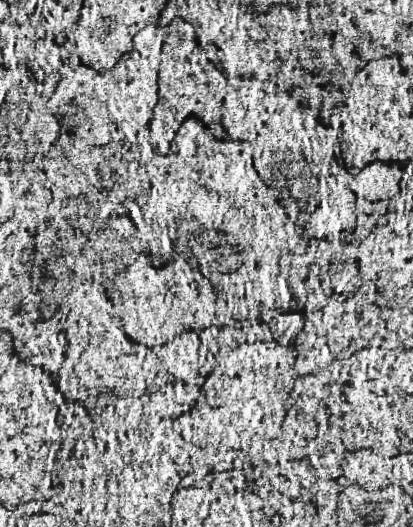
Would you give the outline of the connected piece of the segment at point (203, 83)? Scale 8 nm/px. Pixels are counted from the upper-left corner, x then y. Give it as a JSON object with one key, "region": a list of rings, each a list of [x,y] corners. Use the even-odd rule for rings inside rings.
{"region":[[[174,18],[162,30],[162,40],[164,40],[162,50],[154,58],[154,72],[158,78],[158,102],[148,122],[148,140],[152,148],[166,150],[174,136],[176,126],[188,116],[200,120],[216,140],[226,140],[226,132],[220,124],[224,84],[214,74],[214,68],[210,66],[206,54],[198,48],[196,28],[180,18]]]}

